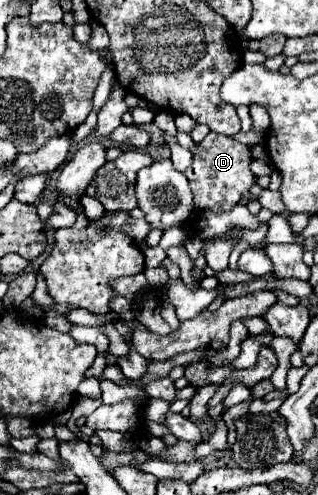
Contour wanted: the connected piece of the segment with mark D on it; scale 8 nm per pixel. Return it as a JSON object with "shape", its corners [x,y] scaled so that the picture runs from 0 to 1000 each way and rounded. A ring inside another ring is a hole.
{"shape":[[[657,267],[638,287],[626,287],[626,307],[607,315],[601,339],[588,339],[582,356],[594,360],[607,400],[613,400],[613,436],[619,444],[632,424],[726,424],[739,412],[752,412],[758,392],[783,384],[789,372],[802,372],[802,356],[783,343],[783,303],[739,287],[720,275],[695,275],[676,267]]]}

